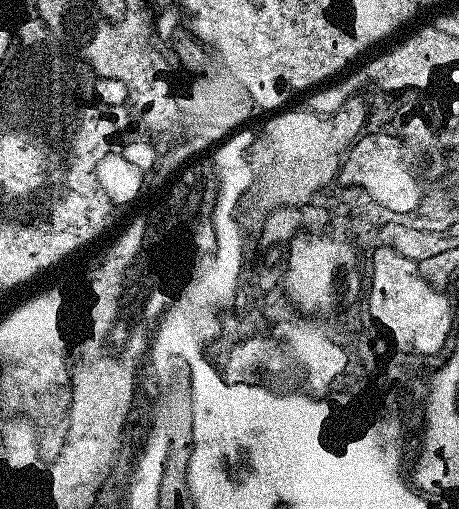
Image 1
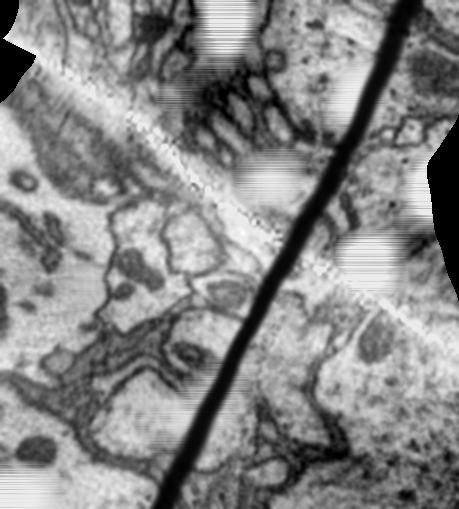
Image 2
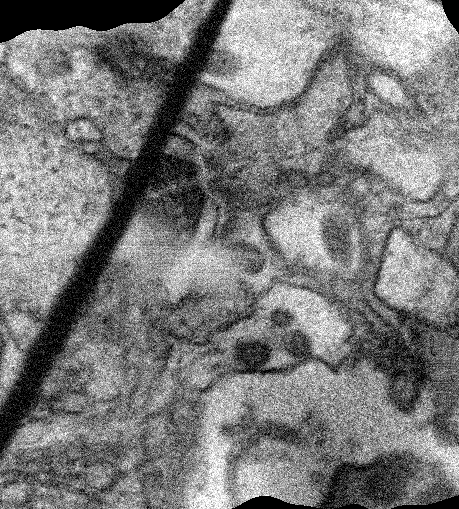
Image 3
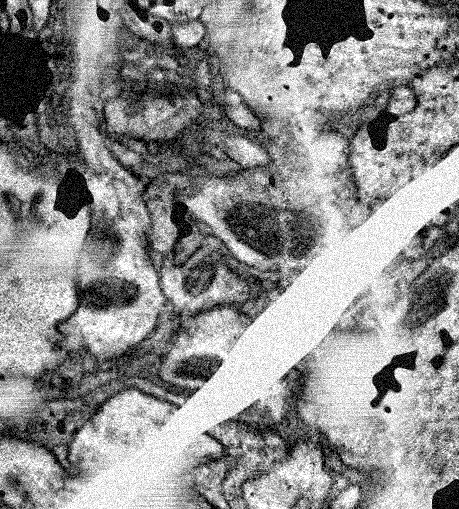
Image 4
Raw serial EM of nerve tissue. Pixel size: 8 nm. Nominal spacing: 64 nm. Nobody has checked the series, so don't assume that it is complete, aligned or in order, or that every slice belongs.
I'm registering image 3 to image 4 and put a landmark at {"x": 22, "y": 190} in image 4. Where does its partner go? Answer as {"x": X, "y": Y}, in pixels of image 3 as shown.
{"x": 223, "y": 447}

